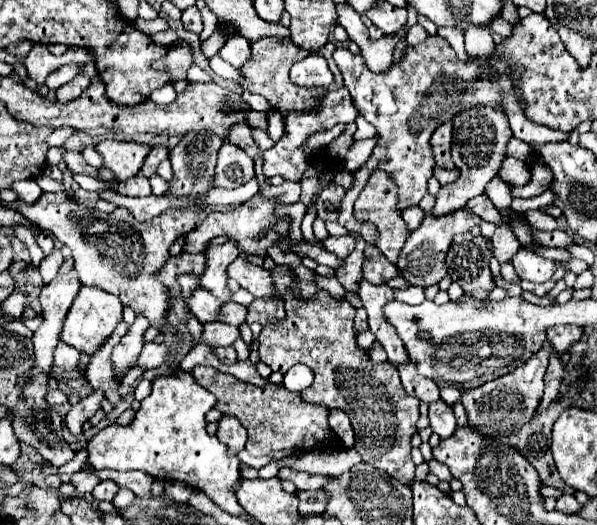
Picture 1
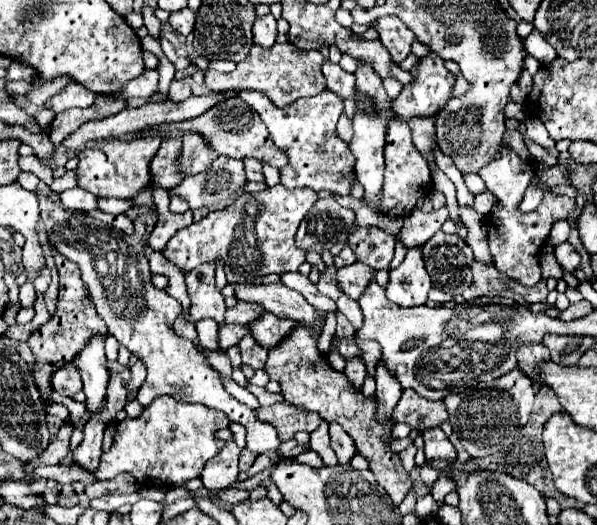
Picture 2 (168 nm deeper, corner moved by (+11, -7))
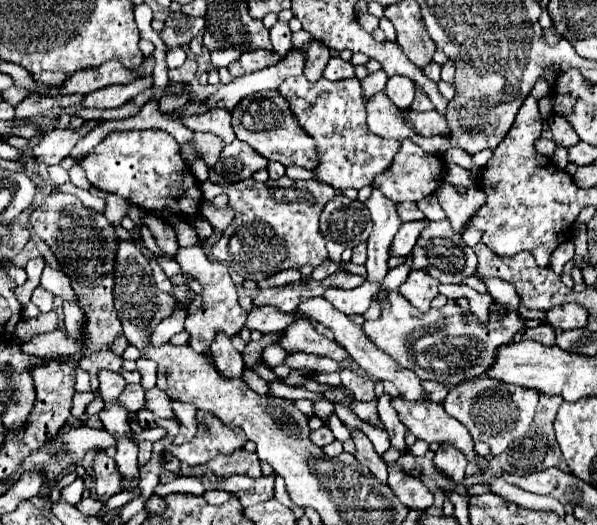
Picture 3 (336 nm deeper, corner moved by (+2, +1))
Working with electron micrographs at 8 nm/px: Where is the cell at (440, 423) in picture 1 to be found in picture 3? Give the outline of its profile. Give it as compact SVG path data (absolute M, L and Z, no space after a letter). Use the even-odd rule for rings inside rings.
M441 444L439 450L435 452L433 464L443 470L445 474L449 474L453 478L453 482L461 482L465 476L465 466L467 466L467 458L461 450L457 450L451 444Z

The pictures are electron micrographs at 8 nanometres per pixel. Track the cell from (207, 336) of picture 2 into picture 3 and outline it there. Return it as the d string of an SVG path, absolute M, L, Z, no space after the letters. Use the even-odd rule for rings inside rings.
M219 332L211 344L211 356L215 360L215 366L221 374L231 376L231 378L241 378L243 374L243 358L241 354L233 348L231 338L225 336L223 332Z

